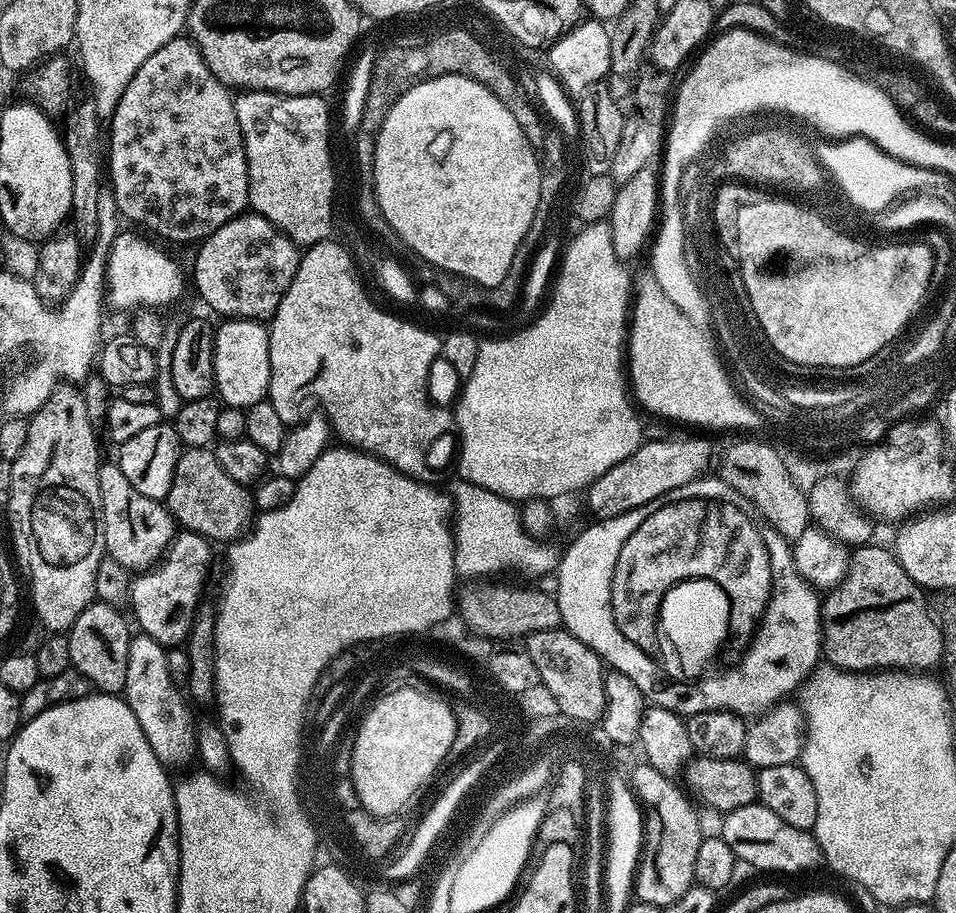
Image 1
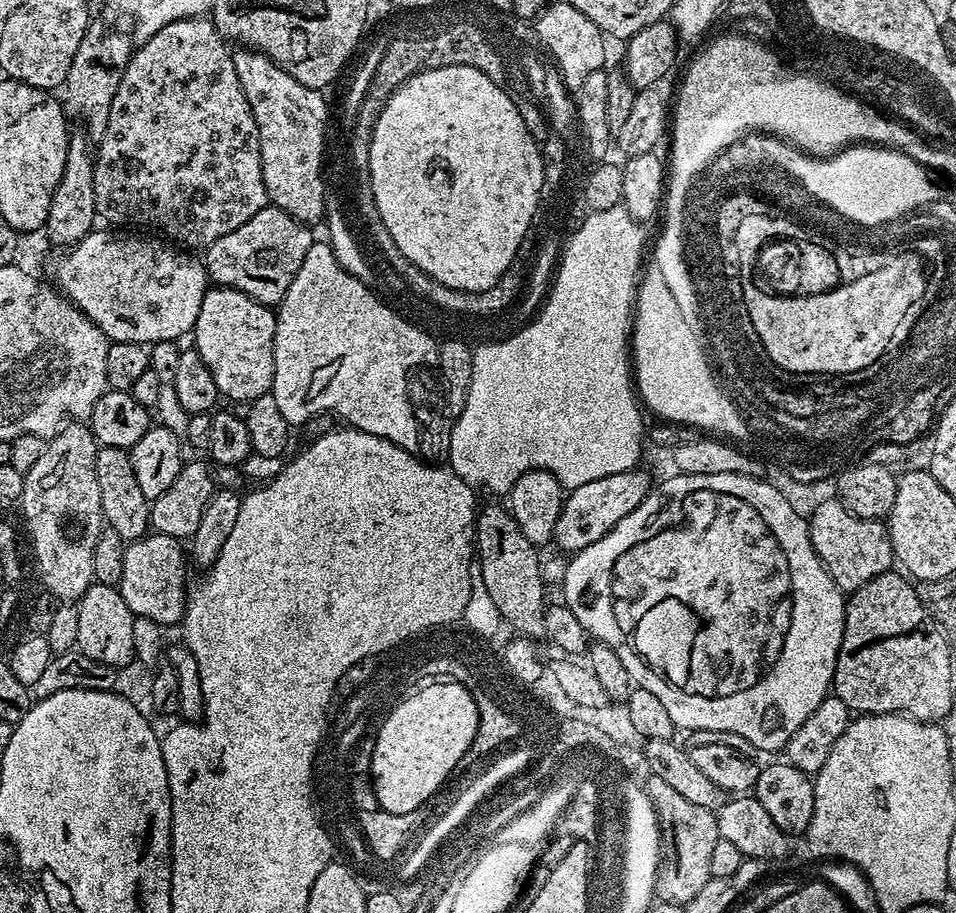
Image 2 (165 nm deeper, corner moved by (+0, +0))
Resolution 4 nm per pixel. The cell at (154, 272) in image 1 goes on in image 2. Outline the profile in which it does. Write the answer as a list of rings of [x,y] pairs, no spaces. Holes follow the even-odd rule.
[[[100,231],[89,232],[86,238],[65,251],[68,253],[57,262],[54,272],[57,289],[113,343],[124,341],[148,346],[158,341],[177,341],[186,332],[191,333],[208,289],[203,261],[150,236],[140,238],[138,234],[122,236]]]

